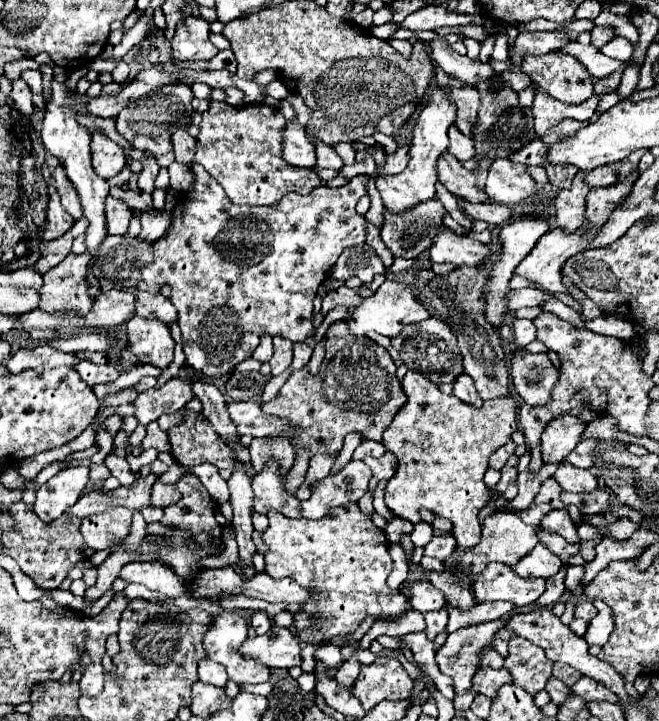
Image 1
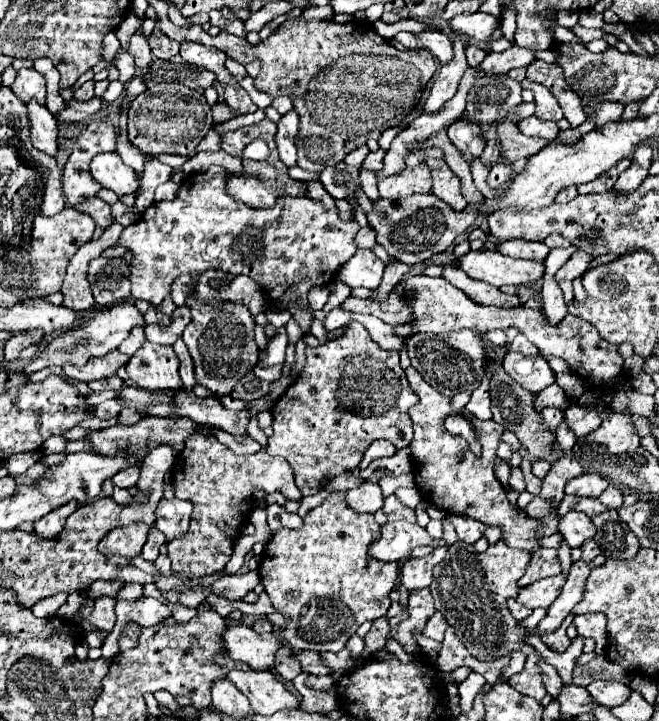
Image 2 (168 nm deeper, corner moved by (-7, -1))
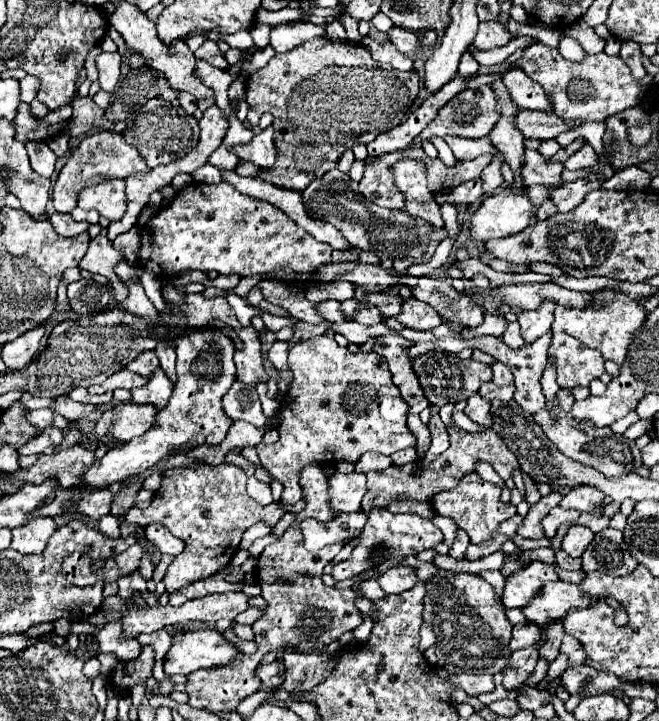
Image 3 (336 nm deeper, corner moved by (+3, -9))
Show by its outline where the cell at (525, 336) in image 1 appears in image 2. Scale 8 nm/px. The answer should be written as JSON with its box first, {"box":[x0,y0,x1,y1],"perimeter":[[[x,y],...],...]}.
{"box":[510,333,538,355],"perimeter":[[[518,333],[518,335],[514,337],[514,341],[510,343],[510,349],[512,349],[512,351],[520,351],[522,355],[538,355],[538,347],[534,347],[534,345],[526,339],[526,335],[522,335],[522,333]]]}

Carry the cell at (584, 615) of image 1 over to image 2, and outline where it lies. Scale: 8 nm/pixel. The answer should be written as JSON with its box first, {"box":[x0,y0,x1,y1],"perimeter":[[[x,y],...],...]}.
{"box":[574,613,608,655],"perimeter":[[[590,613],[590,615],[576,615],[574,617],[576,631],[582,637],[592,637],[596,641],[596,653],[602,655],[606,651],[608,635],[606,635],[606,617],[600,613]]]}

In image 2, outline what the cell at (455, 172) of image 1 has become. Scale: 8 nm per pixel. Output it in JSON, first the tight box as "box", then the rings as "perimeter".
{"box":[428,159,468,211],"perimeter":[[[430,159],[428,167],[430,167],[432,179],[434,179],[434,185],[432,185],[434,187],[434,195],[438,199],[446,201],[456,211],[462,211],[468,203],[466,203],[466,197],[462,195],[460,179],[452,173],[448,163],[444,159]]]}

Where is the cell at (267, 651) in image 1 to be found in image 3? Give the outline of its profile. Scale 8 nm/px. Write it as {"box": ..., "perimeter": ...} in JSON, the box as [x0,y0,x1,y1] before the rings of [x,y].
{"box":[164,629,238,675],"perimeter":[[[216,629],[184,631],[172,637],[172,647],[164,657],[164,673],[190,675],[198,669],[212,669],[230,663],[236,653],[238,649]]]}

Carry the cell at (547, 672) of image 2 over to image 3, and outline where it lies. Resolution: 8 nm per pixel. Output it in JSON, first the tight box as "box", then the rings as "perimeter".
{"box":[424,571,512,673],"perimeter":[[[438,571],[426,583],[424,619],[436,633],[436,657],[438,667],[448,673],[498,673],[510,659],[510,631],[512,623],[504,615],[500,599],[494,597],[494,589],[478,575]]]}

